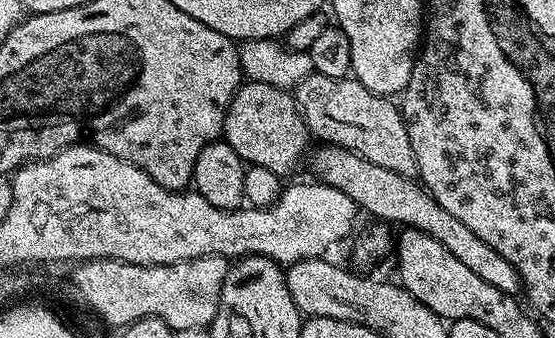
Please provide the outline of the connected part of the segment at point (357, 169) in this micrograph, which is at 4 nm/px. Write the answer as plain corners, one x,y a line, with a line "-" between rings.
320,146
320,149
314,152
311,153
312,172
316,175
313,177
319,178
332,188
342,190
346,198
356,203
357,209
364,211
365,208
370,215
376,216
372,218
392,226
400,224
399,226
417,228
419,232
425,232
426,235
442,242
442,246
446,246
446,250
450,250
450,254
454,254
454,258
458,258
462,266
474,270
474,274
478,274
482,282
490,282
490,286
495,286
503,292
516,294
521,291
518,270
514,270
514,266
510,266
510,262
506,262
506,258
502,258
502,254
498,254
494,246
486,246
486,242
482,242
482,238
478,238
478,234
474,234
470,226
458,222
454,214
442,210
442,206
423,183
408,176
394,174
384,166
374,166
366,162
366,158
345,148

